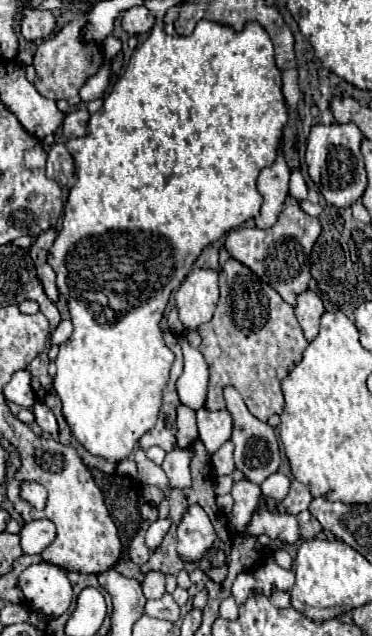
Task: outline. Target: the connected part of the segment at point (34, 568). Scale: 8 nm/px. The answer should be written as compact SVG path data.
M50 563L30 565L28 569L22 571L18 583L28 605L44 611L50 619L60 617L56 613L68 611L72 591L66 571L62 567Z

